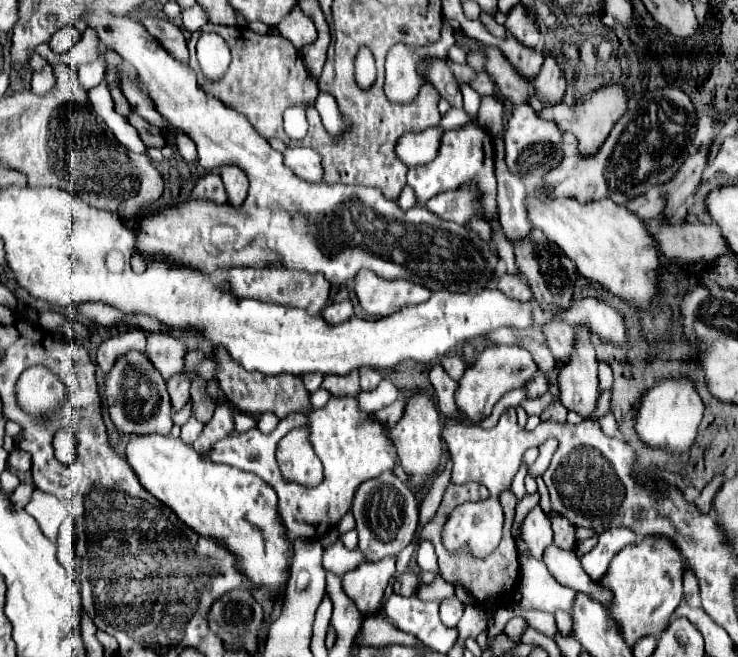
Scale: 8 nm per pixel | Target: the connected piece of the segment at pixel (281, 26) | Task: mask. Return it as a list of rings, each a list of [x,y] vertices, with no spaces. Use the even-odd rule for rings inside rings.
[[[296,5],[276,27],[282,37],[286,37],[296,49],[312,43],[316,39],[314,23],[308,15],[302,13],[302,9]]]

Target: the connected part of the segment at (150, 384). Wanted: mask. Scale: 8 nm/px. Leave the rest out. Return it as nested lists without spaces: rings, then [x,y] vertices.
[[[126,353],[118,359],[116,367],[106,377],[106,401],[110,409],[110,419],[118,425],[122,435],[170,435],[172,429],[172,405],[166,393],[166,381],[150,365],[144,353]]]

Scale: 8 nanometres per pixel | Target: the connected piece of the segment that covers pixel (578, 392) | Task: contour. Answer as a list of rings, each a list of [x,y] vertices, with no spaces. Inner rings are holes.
[[[580,327],[574,337],[574,351],[570,359],[558,367],[556,385],[560,389],[560,403],[576,411],[582,417],[588,417],[600,395],[598,389],[598,359],[594,345],[590,341],[590,331]]]

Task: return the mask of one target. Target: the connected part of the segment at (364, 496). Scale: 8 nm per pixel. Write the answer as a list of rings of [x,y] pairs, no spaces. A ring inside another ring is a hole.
[[[384,471],[378,477],[364,481],[354,493],[350,513],[356,519],[358,549],[364,553],[366,561],[396,557],[414,539],[418,527],[418,499],[392,471]]]

